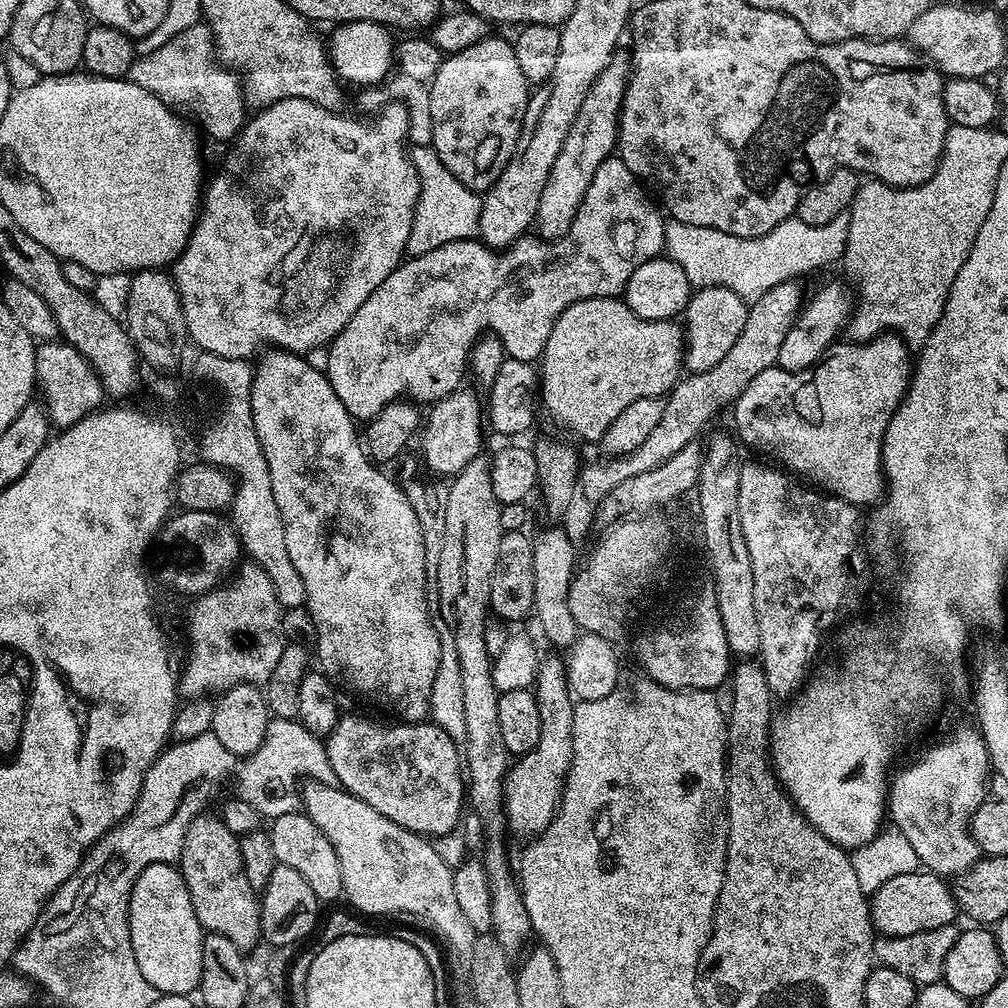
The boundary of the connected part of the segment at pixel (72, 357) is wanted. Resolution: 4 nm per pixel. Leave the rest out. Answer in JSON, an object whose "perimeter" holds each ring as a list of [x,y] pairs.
{"perimeter":[[[44,342],[37,347],[36,350],[36,384],[38,392],[42,397],[42,403],[48,409],[48,419],[53,425],[57,424],[57,429],[63,430],[68,428],[74,422],[78,422],[83,416],[89,416],[91,412],[97,411],[105,403],[106,393],[100,375],[92,368],[90,362],[86,358],[82,358],[82,354],[78,354],[78,350],[74,350],[74,346],[70,346],[66,342]]]}

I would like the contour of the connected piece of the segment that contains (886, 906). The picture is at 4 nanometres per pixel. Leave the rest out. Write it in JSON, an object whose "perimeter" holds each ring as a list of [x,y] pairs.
{"perimeter":[[[917,870],[910,874],[898,874],[898,878],[890,878],[878,891],[870,896],[870,917],[872,927],[882,936],[905,936],[906,934],[918,934],[929,932],[935,928],[947,928],[957,923],[958,905],[956,893],[950,887],[949,881],[943,876],[937,876],[935,872]]]}

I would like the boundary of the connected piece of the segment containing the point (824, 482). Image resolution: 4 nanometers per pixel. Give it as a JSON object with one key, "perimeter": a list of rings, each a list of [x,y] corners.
{"perimeter":[[[896,334],[847,343],[832,344],[819,364],[813,364],[811,368],[804,368],[800,372],[791,372],[779,366],[762,370],[762,374],[758,374],[758,378],[754,378],[754,382],[750,382],[746,390],[742,390],[735,402],[735,435],[741,445],[749,444],[750,447],[773,456],[768,457],[773,461],[781,460],[776,462],[797,477],[805,476],[800,478],[819,491],[857,506],[865,506],[864,504],[872,504],[877,499],[878,502],[885,495],[884,469],[880,467],[882,442],[890,418],[908,392],[914,360],[908,345]]]}

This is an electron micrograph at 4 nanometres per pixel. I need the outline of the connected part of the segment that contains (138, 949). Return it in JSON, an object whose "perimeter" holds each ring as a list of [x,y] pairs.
{"perimeter":[[[151,864],[150,866],[146,866],[146,870],[142,870],[142,874],[138,874],[138,878],[134,882],[132,893],[128,899],[128,921],[130,922],[130,942],[134,946],[134,958],[138,958],[138,970],[142,970],[142,978],[146,978],[146,982],[150,982],[150,986],[154,986],[156,993],[165,996],[188,996],[195,993],[200,986],[202,942],[206,933],[204,927],[198,922],[198,914],[194,914],[194,902],[190,902],[190,890],[182,878],[179,867],[171,864]]]}

